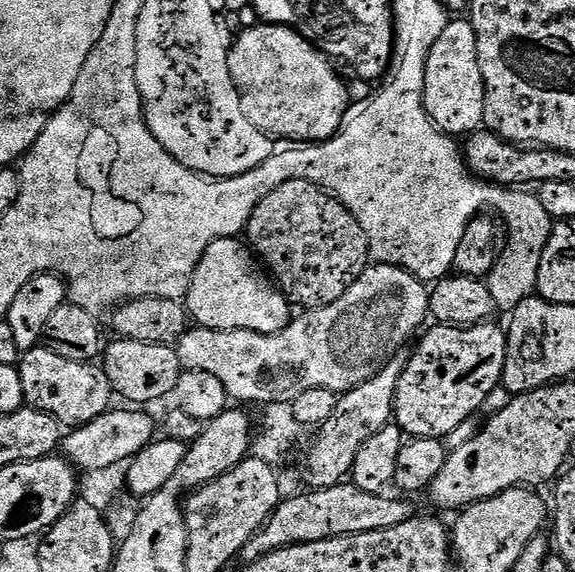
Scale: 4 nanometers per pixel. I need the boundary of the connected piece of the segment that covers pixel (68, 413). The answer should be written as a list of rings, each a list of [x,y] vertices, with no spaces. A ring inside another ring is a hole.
[[[42,345],[22,352],[17,363],[26,406],[49,413],[64,428],[74,429],[112,410],[109,377],[94,362],[69,361]]]

